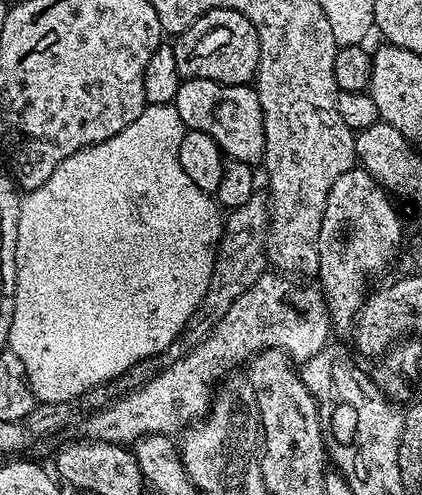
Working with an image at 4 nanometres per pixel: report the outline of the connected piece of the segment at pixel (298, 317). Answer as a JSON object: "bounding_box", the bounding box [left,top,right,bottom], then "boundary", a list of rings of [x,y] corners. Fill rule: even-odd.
{"bounding_box":[84,270,334,445],"boundary":[[[265,270],[226,310],[226,318],[196,348],[180,360],[171,361],[152,380],[133,392],[113,399],[107,406],[91,413],[84,424],[87,439],[105,440],[107,444],[129,445],[144,436],[166,436],[183,433],[208,415],[213,403],[212,383],[231,368],[247,365],[257,352],[278,348],[293,361],[314,358],[329,347],[328,331],[334,328],[328,315],[328,303],[319,287],[299,288],[287,275]]]}

